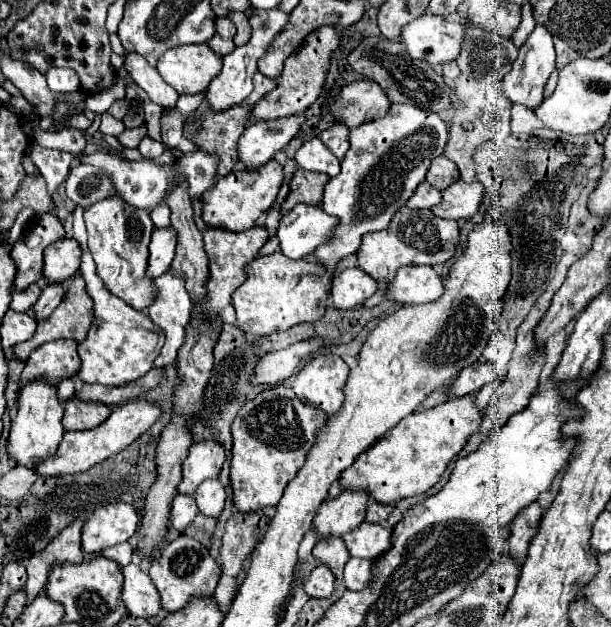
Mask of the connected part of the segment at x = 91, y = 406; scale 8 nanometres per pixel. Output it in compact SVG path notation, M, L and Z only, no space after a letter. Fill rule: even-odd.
M70 397L64 403L64 419L62 425L66 431L84 431L94 429L104 419L108 419L110 407L104 403L92 403L92 401L80 401L78 397Z

